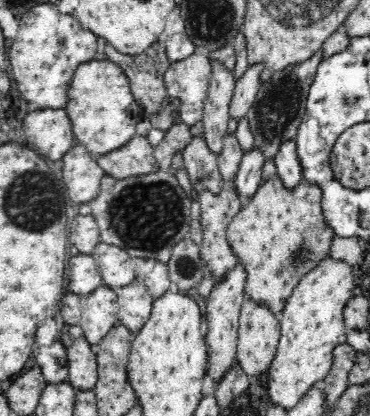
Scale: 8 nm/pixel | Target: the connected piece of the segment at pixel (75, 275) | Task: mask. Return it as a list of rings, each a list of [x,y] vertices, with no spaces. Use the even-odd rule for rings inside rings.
[[[74,252],[74,258],[68,260],[70,270],[69,290],[66,292],[85,297],[96,288],[102,287],[103,279],[98,271],[96,260],[91,255]]]

